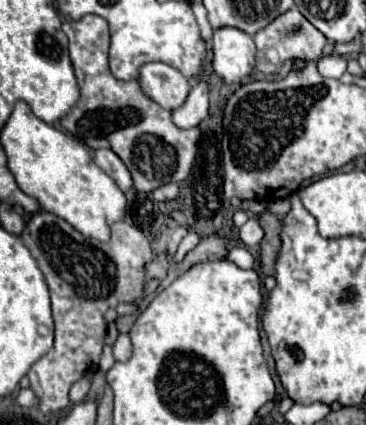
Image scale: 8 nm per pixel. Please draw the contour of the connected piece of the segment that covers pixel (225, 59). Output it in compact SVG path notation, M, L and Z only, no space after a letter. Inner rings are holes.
M235 28L215 30L213 68L227 84L239 84L255 68L255 42L249 34Z

